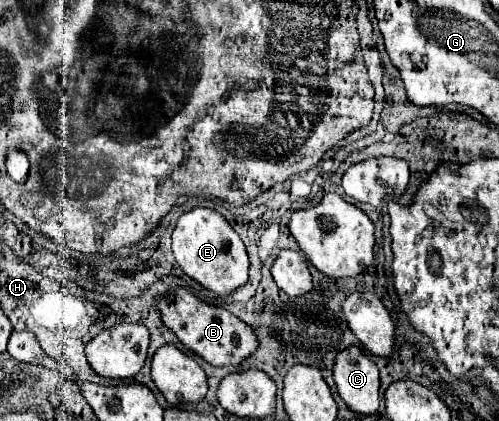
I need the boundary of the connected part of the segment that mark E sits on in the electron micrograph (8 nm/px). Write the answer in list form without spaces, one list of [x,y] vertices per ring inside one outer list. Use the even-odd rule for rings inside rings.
[[[195,207],[177,219],[173,229],[173,253],[185,275],[217,295],[227,295],[247,283],[249,259],[243,241],[229,221],[215,209]]]

